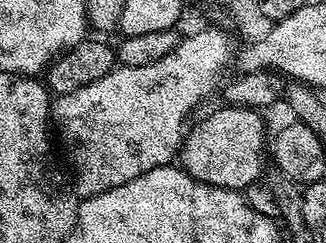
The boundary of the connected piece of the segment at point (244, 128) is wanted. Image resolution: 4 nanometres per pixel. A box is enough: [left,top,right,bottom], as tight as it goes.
[178,105,266,191]

